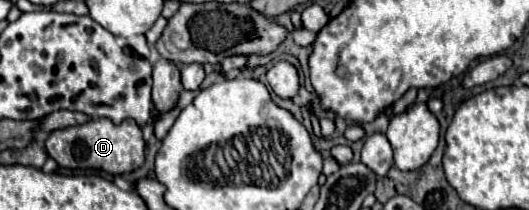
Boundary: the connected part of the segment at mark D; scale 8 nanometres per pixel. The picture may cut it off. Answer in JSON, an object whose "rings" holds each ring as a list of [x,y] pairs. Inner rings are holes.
{"rings":[[[90,119],[88,123],[58,129],[48,135],[46,151],[48,155],[66,169],[102,169],[112,175],[124,171],[136,171],[144,163],[144,137],[142,129],[134,119],[126,119],[120,125],[110,119]]]}

